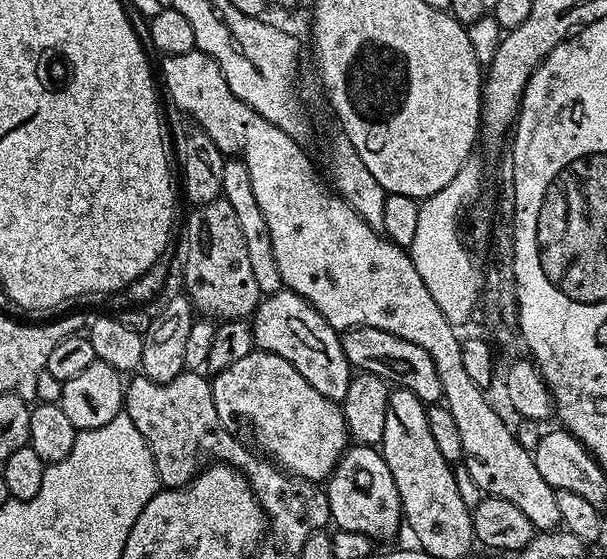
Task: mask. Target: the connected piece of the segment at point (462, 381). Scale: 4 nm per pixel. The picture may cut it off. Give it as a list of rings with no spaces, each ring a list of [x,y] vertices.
[[[193,48],[189,50],[187,54],[164,56],[162,60],[162,88],[163,85],[167,88],[167,93],[171,96],[172,103],[183,112],[180,114],[182,114],[184,118],[194,121],[196,125],[200,125],[205,131],[205,135],[209,135],[209,139],[213,139],[213,143],[217,143],[217,147],[223,154],[231,155],[231,153],[243,153],[243,165],[247,168],[247,181],[251,184],[251,186],[249,186],[251,200],[254,208],[261,216],[263,216],[265,223],[267,224],[269,239],[271,240],[271,246],[273,247],[273,259],[277,259],[277,271],[283,280],[284,286],[293,290],[297,295],[301,295],[301,299],[308,301],[308,303],[312,305],[336,331],[354,329],[356,325],[368,325],[369,327],[377,327],[381,331],[387,331],[389,334],[397,335],[399,338],[407,339],[409,342],[413,342],[419,347],[424,347],[425,351],[430,353],[430,358],[433,359],[434,367],[437,369],[437,375],[440,376],[443,403],[447,406],[447,410],[456,422],[457,431],[460,433],[463,455],[462,464],[464,466],[467,465],[467,473],[471,476],[472,483],[475,484],[477,488],[483,489],[479,491],[482,491],[486,496],[509,499],[509,503],[517,503],[517,507],[521,507],[521,511],[525,511],[527,518],[534,523],[536,530],[558,530],[561,522],[559,520],[559,512],[557,511],[555,490],[545,481],[544,476],[542,476],[537,469],[537,463],[535,462],[532,450],[530,448],[526,449],[526,447],[511,434],[510,427],[503,422],[504,418],[500,416],[500,414],[495,413],[493,407],[487,402],[486,392],[479,389],[477,383],[473,383],[473,379],[469,376],[469,371],[465,368],[462,340],[456,335],[456,333],[458,333],[456,326],[451,325],[445,315],[442,314],[436,301],[433,300],[433,295],[429,295],[429,287],[425,287],[425,283],[421,283],[421,275],[417,275],[417,267],[411,261],[410,252],[408,252],[406,248],[399,248],[394,242],[388,240],[380,230],[375,229],[372,225],[367,223],[365,219],[361,219],[361,215],[358,211],[356,211],[347,201],[344,201],[343,198],[339,196],[338,192],[332,191],[330,188],[327,190],[326,187],[323,186],[322,179],[319,178],[318,171],[315,170],[314,163],[307,158],[307,153],[303,150],[304,146],[300,144],[300,142],[293,140],[285,131],[281,131],[281,127],[273,127],[273,123],[269,123],[269,119],[257,115],[257,111],[253,111],[253,107],[249,107],[249,103],[245,103],[239,99],[237,95],[229,89],[229,83],[225,83],[225,75],[221,75],[221,67],[217,67],[217,63],[212,57],[205,55],[199,49]]]

